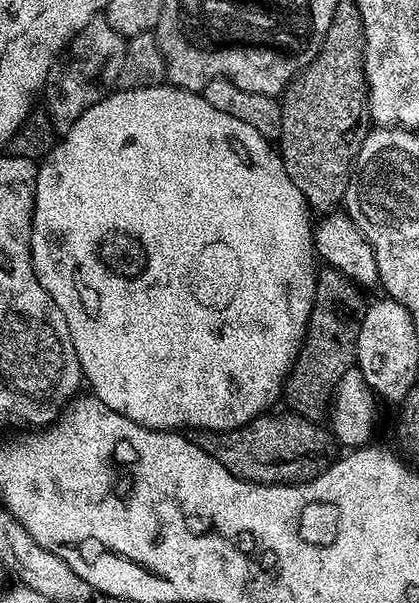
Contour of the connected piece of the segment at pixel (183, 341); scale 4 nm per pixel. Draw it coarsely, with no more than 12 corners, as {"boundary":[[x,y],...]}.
{"boundary":[[112,90],[39,168],[31,263],[95,398],[270,412],[312,208],[253,125]]}

